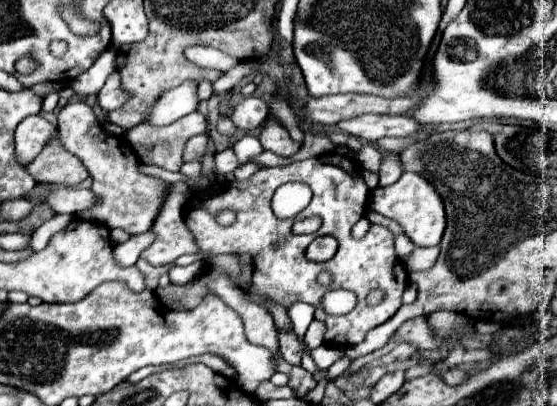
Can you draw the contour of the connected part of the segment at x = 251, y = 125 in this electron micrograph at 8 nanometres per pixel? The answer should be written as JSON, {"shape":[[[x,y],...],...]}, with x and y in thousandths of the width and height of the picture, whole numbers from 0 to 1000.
{"shape":[[[440,239],[436,249],[415,264],[411,293],[433,323],[458,323],[483,293],[483,264],[465,239]]]}

